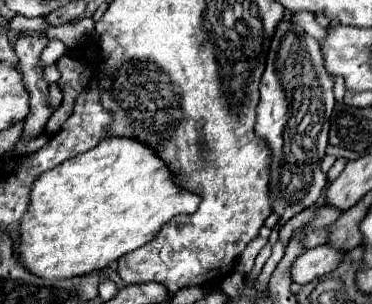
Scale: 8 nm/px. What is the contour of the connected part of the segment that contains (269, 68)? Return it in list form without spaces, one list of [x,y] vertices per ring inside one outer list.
[[[280,21],[268,49],[266,69],[260,81],[260,103],[256,107],[256,135],[266,139],[274,153],[270,167],[270,199],[274,213],[280,215],[280,221],[270,235],[274,239],[278,239],[280,225],[306,207],[312,207],[326,185],[326,175],[320,171],[320,163],[328,145],[328,129],[334,109],[332,87],[334,81],[324,67],[320,43],[300,25]]]

